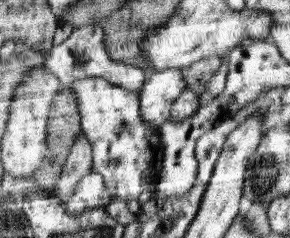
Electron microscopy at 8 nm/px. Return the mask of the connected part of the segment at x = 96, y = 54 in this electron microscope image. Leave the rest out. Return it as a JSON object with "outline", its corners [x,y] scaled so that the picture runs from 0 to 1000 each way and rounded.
{"outline":[[[341,97],[255,113],[248,147],[231,168],[176,197],[148,273],[159,303],[172,303],[203,340],[207,382],[245,382],[248,353],[262,336],[348,324],[397,361],[483,395],[483,378],[507,336],[497,303],[483,303],[459,273],[390,252],[372,231],[362,202],[359,126]]]}

